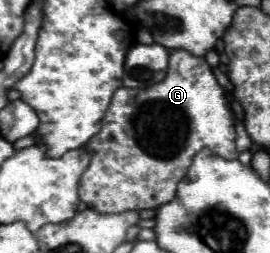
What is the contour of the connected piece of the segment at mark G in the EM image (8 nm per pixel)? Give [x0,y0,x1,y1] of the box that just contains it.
[79,50,239,214]

